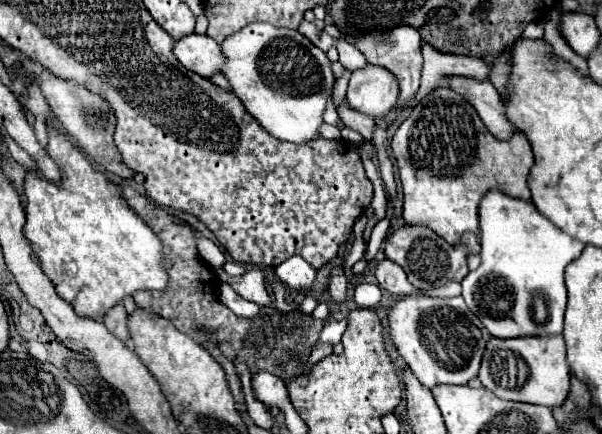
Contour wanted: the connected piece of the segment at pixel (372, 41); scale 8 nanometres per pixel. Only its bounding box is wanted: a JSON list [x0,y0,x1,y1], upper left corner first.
[351,27,423,111]

